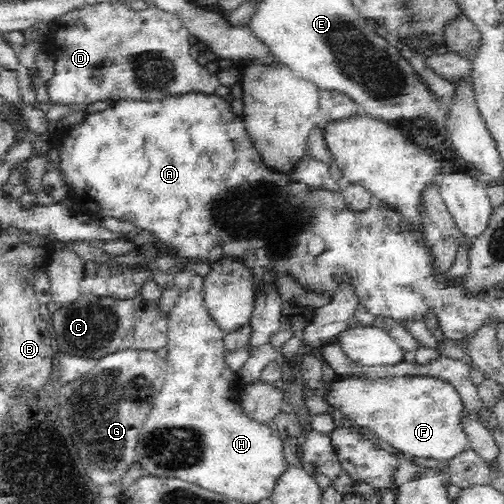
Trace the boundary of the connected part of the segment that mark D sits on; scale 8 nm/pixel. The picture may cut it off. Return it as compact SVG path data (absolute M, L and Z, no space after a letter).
M124 1L101 2L92 6L84 6L80 10L72 10L49 26L49 45L50 52L54 58L54 76L46 82L49 100L53 104L92 104L97 100L118 100L118 99L159 99L164 95L186 94L199 91L202 94L214 94L214 90L220 86L220 77L216 73L209 73L208 70L198 64L195 58L190 55L190 36L186 25L182 23L177 14L166 12L165 10L148 6L145 9L135 10L128 7Z

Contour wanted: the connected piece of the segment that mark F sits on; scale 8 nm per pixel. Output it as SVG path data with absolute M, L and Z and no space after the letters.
M337 375L332 384L324 384L318 391L357 428L372 430L374 436L409 458L418 456L449 462L471 448L471 440L464 430L463 398L447 380L408 375L362 380Z

